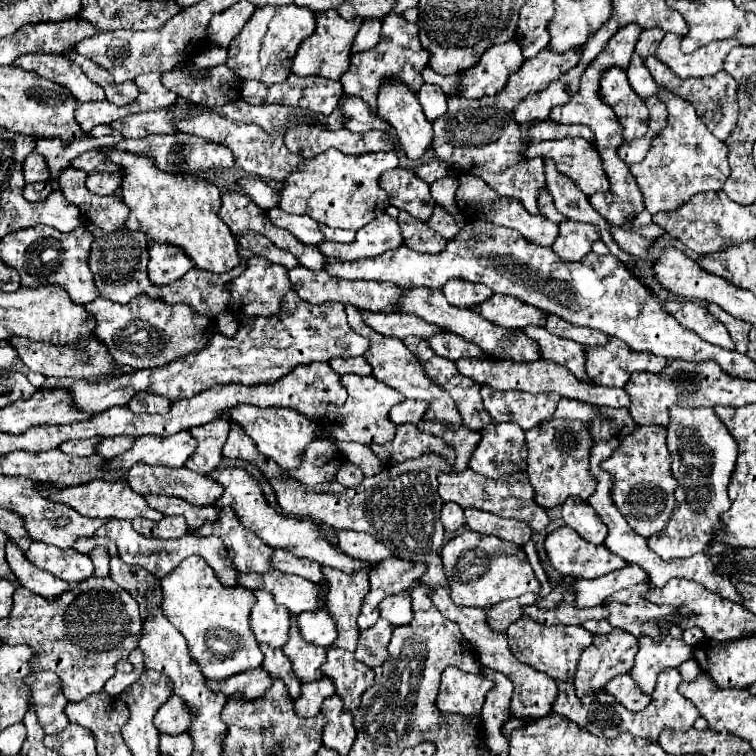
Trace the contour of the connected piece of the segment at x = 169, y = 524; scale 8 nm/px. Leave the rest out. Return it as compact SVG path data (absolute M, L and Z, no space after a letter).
M164 517L162 521L134 519L132 525L134 525L134 531L138 531L140 535L158 537L158 539L178 539L188 531L184 517Z

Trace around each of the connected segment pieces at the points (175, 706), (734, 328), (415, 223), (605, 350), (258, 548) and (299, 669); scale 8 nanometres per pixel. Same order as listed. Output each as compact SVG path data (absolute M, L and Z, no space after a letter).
M172 695L154 715L154 725L160 733L180 735L188 727L188 713L184 713L184 705L180 705L180 697Z
M708 303L706 307L708 307L708 311L710 311L712 315L718 317L718 321L722 321L722 323L726 325L726 329L728 329L732 341L736 343L736 351L738 351L738 353L746 353L746 351L748 351L748 331L752 329L752 325L748 325L748 323L744 323L744 321L732 317L732 315L728 315L728 313L726 313L724 309L720 309L716 303Z
M400 211L398 215L398 225L404 237L404 245L418 251L418 253L436 253L446 247L448 241L440 237L438 233L432 233L424 223L420 223L416 217L412 217L406 211Z
M610 337L606 345L588 347L586 373L594 385L624 387L634 371L658 373L666 359L652 353L632 353L624 341Z
M222 509L220 521L202 525L196 535L220 537L224 541L228 559L240 573L266 573L270 569L272 547L264 545L264 541L260 541L252 529L244 527L232 509Z
M292 619L292 637L288 639L288 645L284 645L284 655L292 663L292 671L302 683L308 681L320 681L324 675L320 673L320 665L326 661L326 649L308 645L296 629L296 621Z

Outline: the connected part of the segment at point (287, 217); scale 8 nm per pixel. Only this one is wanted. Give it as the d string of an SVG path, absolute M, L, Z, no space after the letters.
M276 207L276 209L270 209L270 211L268 211L268 217L270 217L270 221L272 221L276 227L288 229L298 241L302 241L302 243L306 243L306 245L318 247L320 243L324 243L324 235L322 235L322 231L320 231L320 223L314 221L312 217L308 217L308 215L286 213L286 211L282 211L280 207Z

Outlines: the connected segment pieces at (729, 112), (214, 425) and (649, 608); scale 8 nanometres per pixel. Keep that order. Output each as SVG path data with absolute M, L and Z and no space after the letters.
M650 55L644 63L646 63L646 67L652 73L652 77L654 77L656 83L660 83L668 91L676 93L678 97L686 99L688 103L692 103L692 107L696 107L696 113L702 117L702 121L708 125L708 129L720 141L724 141L724 139L730 137L732 129L736 127L736 117L738 117L738 101L736 101L738 85L736 85L736 81L734 81L732 75L728 75L726 71L720 71L720 73L716 73L712 77L702 77L702 79L680 79L662 61L658 61L654 55Z
M216 419L204 427L196 427L196 429L188 429L188 431L198 441L198 445L196 445L194 455L188 457L186 467L196 473L206 475L212 469L216 469L222 459L222 447L226 443L230 423L226 419Z
M636 585L623 592L616 592L603 604L608 607L608 622L614 628L624 629L638 637L640 633L648 633L660 641L660 635L668 631L670 625L652 625L652 621L660 621L660 617L672 617L672 609L648 603L642 593L648 591L650 585Z

